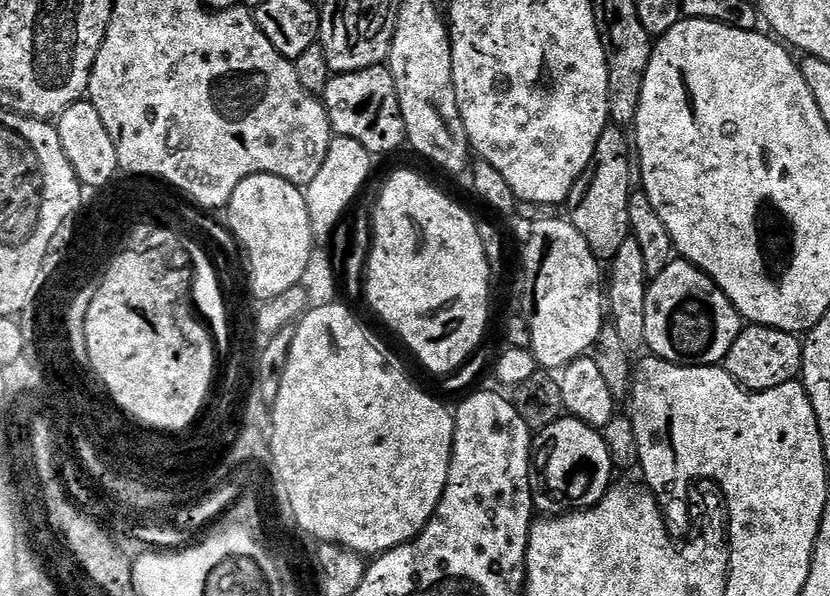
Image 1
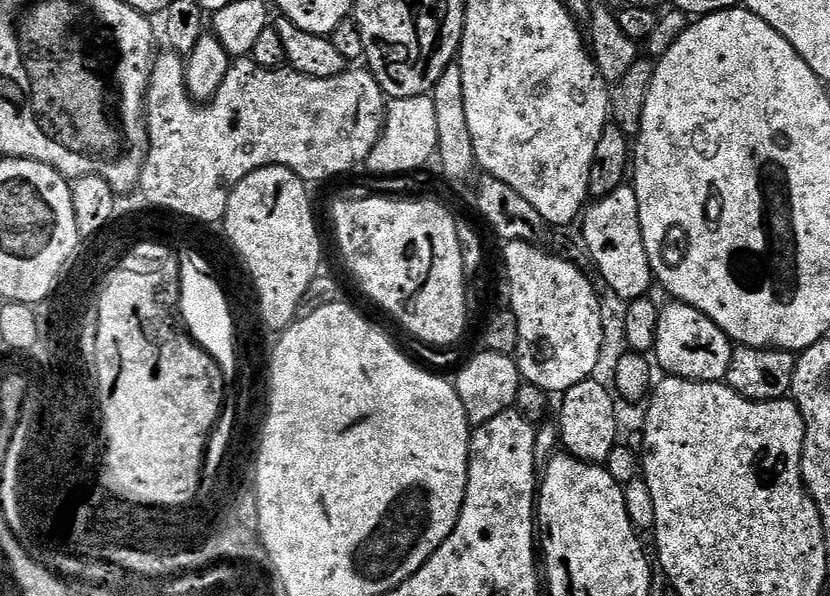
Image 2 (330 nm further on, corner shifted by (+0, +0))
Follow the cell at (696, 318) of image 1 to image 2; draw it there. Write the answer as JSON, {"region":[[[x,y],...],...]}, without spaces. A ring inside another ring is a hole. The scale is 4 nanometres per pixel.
{"region":[[[668,302],[656,320],[654,331],[656,347],[654,360],[660,363],[669,376],[681,376],[683,380],[706,380],[720,382],[727,377],[733,341],[706,314],[694,306],[679,302]]]}

